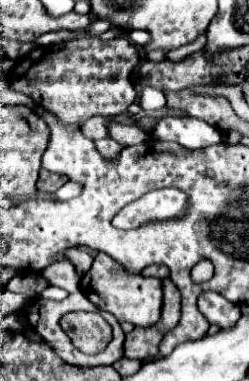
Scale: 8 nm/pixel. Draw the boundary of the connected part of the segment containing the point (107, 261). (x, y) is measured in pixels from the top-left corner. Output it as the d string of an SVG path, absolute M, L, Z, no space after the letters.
M102 252L96 254L90 272L82 276L80 290L90 298L90 302L94 302L94 306L100 306L100 310L114 314L118 322L132 322L134 326L152 326L154 322L158 322L162 310L162 280L146 278L142 274L130 274L122 270L122 266L114 262L114 258Z

